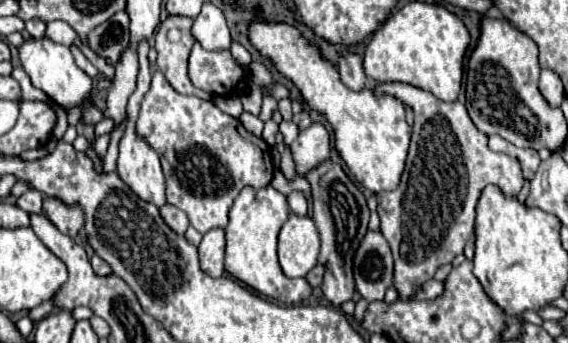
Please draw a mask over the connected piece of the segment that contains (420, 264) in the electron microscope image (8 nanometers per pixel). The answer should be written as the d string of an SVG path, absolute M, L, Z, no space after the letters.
M383 83L375 87L377 93L391 93L399 97L407 107L415 111L411 147L405 163L405 171L397 189L383 191L377 195L379 199L379 217L381 217L381 233L391 245L393 259L395 259L395 289L399 291L401 299L411 299L415 289L423 285L423 281L433 279L437 267L451 263L455 255L459 255L467 243L467 237L473 233L475 227L475 209L479 197L487 185L497 185L505 197L517 197L525 179L521 171L519 159L497 153L487 147L487 135L479 133L471 119L467 117L467 109L463 103L445 103L439 101L435 95L405 83Z

